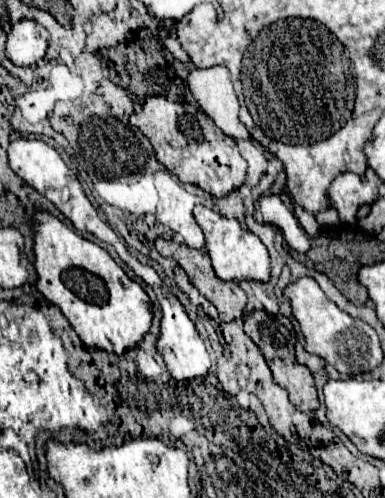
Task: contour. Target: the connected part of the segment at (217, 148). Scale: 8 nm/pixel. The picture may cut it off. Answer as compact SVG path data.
M148 97L142 109L130 115L130 125L138 127L150 139L156 159L182 183L192 183L214 197L226 197L244 183L246 161L242 159L236 141L226 137L198 107Z

